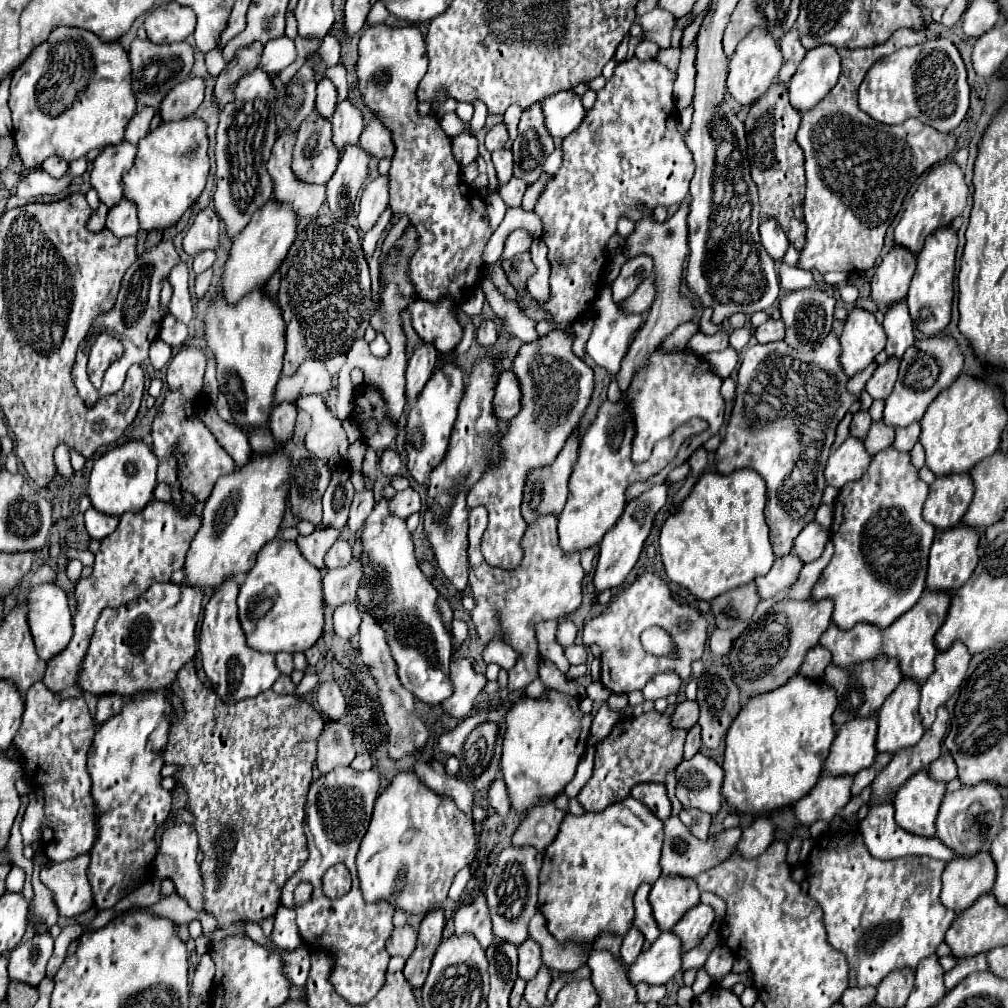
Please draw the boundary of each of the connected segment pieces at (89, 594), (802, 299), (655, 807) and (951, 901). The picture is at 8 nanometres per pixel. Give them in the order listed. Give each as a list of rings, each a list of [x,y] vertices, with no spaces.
[[[151,499],[141,513],[121,515],[117,529],[101,541],[101,549],[97,551],[93,563],[93,575],[77,583],[73,639],[65,651],[55,655],[47,663],[47,671],[41,679],[45,687],[49,687],[49,691],[61,693],[77,685],[81,661],[89,647],[99,613],[105,607],[117,607],[141,597],[157,581],[171,581],[171,575],[185,565],[189,543],[193,541],[193,535],[199,527],[201,519],[197,515],[181,515],[173,503],[161,503],[157,499]]]
[[[799,289],[799,291],[787,293],[779,303],[781,319],[787,329],[783,341],[797,351],[811,351],[813,347],[817,347],[833,327],[833,307],[835,307],[835,297],[825,291]]]
[[[639,783],[633,787],[631,791],[633,797],[637,797],[637,801],[645,803],[645,807],[649,807],[649,811],[653,811],[653,815],[657,815],[657,819],[665,821],[671,815],[671,801],[667,797],[667,791],[663,785],[657,783]]]
[[[987,851],[969,859],[953,859],[943,871],[941,903],[961,913],[973,905],[981,895],[989,893],[995,883],[995,863]]]

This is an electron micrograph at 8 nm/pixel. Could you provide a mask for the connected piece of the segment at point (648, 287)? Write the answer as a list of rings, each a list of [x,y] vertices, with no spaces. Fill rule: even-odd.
[[[645,281],[643,285],[637,287],[637,291],[629,299],[625,299],[625,303],[621,303],[621,307],[629,307],[629,311],[643,313],[645,309],[651,307],[653,297],[655,297],[655,285],[653,281]]]

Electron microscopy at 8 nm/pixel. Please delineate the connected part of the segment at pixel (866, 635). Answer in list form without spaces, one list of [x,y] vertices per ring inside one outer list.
[[[857,623],[849,631],[829,625],[819,643],[831,651],[835,665],[853,667],[881,655],[881,629],[869,627],[869,623]]]

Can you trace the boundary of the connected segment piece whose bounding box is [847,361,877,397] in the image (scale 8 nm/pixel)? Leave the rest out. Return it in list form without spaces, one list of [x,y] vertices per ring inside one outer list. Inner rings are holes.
[[[873,361],[869,367],[865,367],[863,371],[859,371],[857,375],[853,375],[853,377],[849,379],[849,383],[847,383],[847,389],[859,397],[861,389],[865,389],[865,383],[867,383],[867,379],[873,375],[873,371],[875,371],[875,369],[877,369],[877,363]]]

